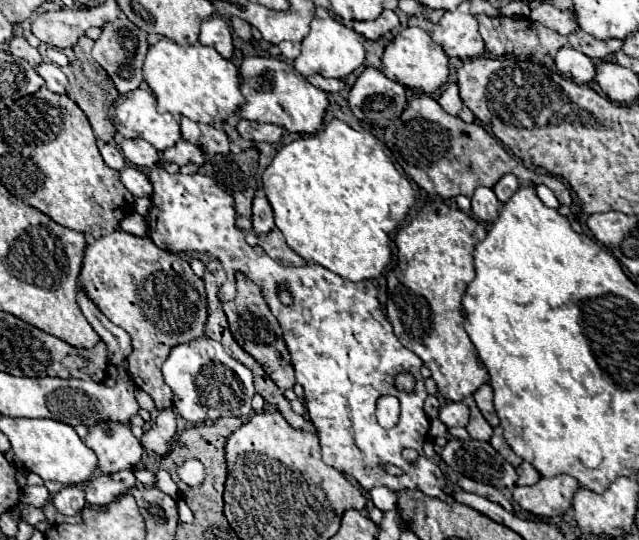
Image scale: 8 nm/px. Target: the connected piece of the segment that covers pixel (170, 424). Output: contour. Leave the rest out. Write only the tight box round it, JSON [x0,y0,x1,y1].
[140,408,176,456]

